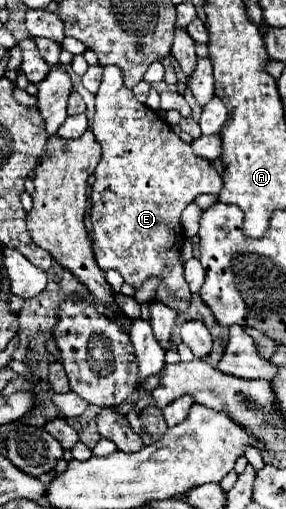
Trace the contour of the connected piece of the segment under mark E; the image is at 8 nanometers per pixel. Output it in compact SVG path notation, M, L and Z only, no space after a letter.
M119 66L103 68L91 130L103 148L91 192L93 246L99 268L117 270L133 288L139 288L147 276L163 276L165 286L159 286L157 298L177 312L185 312L191 292L183 278L179 254L183 244L179 216L195 196L217 196L223 186L221 174L207 158L193 156L193 150L169 124L155 110L141 104L133 90L123 86Z

